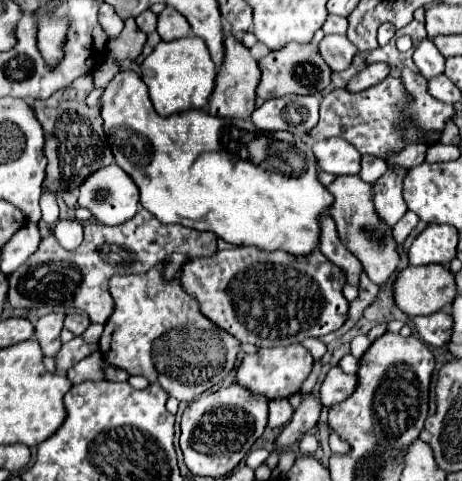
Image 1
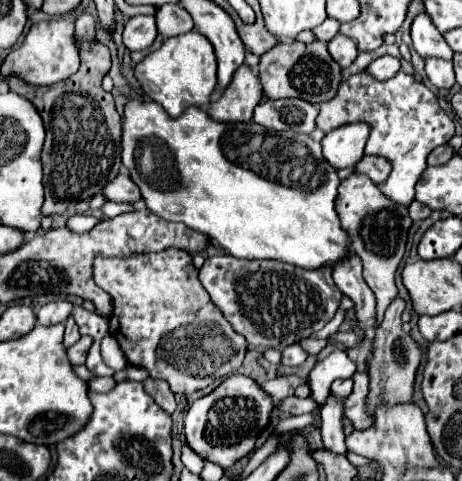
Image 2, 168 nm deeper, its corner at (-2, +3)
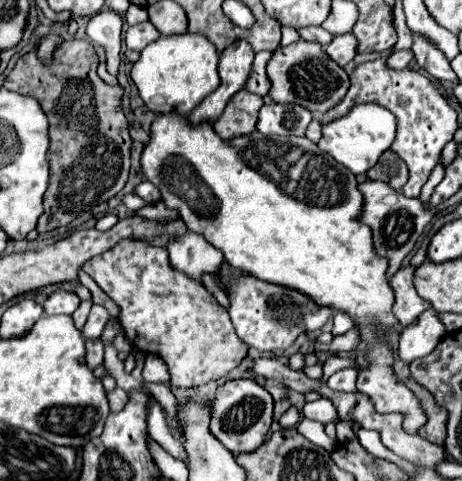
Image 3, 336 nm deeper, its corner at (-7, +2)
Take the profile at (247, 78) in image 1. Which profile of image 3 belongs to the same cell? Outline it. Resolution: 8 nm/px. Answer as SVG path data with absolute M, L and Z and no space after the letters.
M242 89L228 101L228 109L214 121L214 131L222 139L232 139L238 135L248 135L256 129L258 111L264 105L264 99L248 89Z

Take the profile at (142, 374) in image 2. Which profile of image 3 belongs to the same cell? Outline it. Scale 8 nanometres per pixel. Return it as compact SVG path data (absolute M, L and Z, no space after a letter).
M148 355L146 357L144 369L142 369L142 377L148 383L168 383L168 379L170 379L164 361L160 357L156 357L156 355Z

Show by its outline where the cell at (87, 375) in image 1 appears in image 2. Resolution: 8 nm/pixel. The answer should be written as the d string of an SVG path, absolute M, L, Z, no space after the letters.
M93 378L89 382L89 390L93 390L93 392L109 392L111 388L115 388L113 378Z

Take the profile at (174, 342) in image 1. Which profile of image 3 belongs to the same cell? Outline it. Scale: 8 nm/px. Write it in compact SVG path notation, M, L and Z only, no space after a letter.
M120 241L104 255L92 257L84 265L84 271L120 307L118 319L130 345L144 355L154 351L160 359L166 361L172 387L186 389L216 381L238 367L240 361L248 355L248 345L236 335L228 311L202 285L198 285L198 281L190 279L184 271L174 269L164 247L156 247L146 241Z

